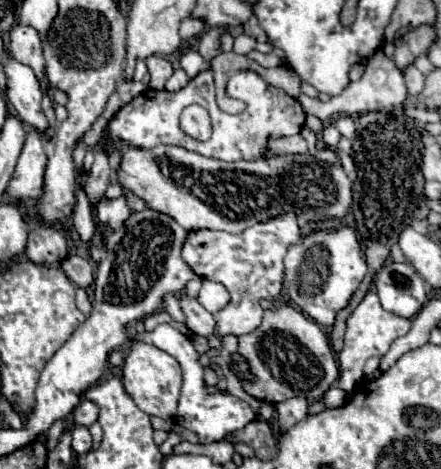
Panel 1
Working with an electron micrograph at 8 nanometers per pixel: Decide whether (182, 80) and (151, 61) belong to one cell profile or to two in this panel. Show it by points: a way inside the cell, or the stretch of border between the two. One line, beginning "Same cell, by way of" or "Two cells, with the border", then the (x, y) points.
Two cells, with the border (164, 88), (166, 82), (168, 81), (168, 78), (170, 78), (171, 76), (171, 73), (173, 73), (174, 67)

